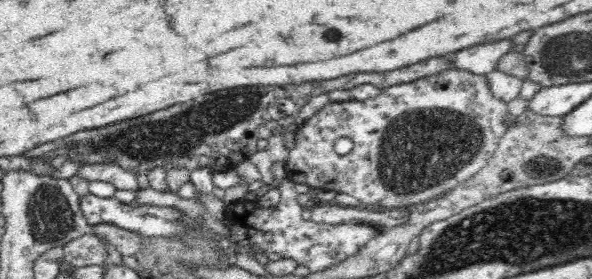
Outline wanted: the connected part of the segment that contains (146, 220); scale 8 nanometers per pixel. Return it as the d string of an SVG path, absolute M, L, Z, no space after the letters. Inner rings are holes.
M86 194L80 197L80 210L84 218L92 227L97 225L115 225L121 229L137 233L141 236L177 236L179 234L180 214L176 208L158 208L157 206L140 206L135 201L123 204L116 198L99 198L95 194Z

